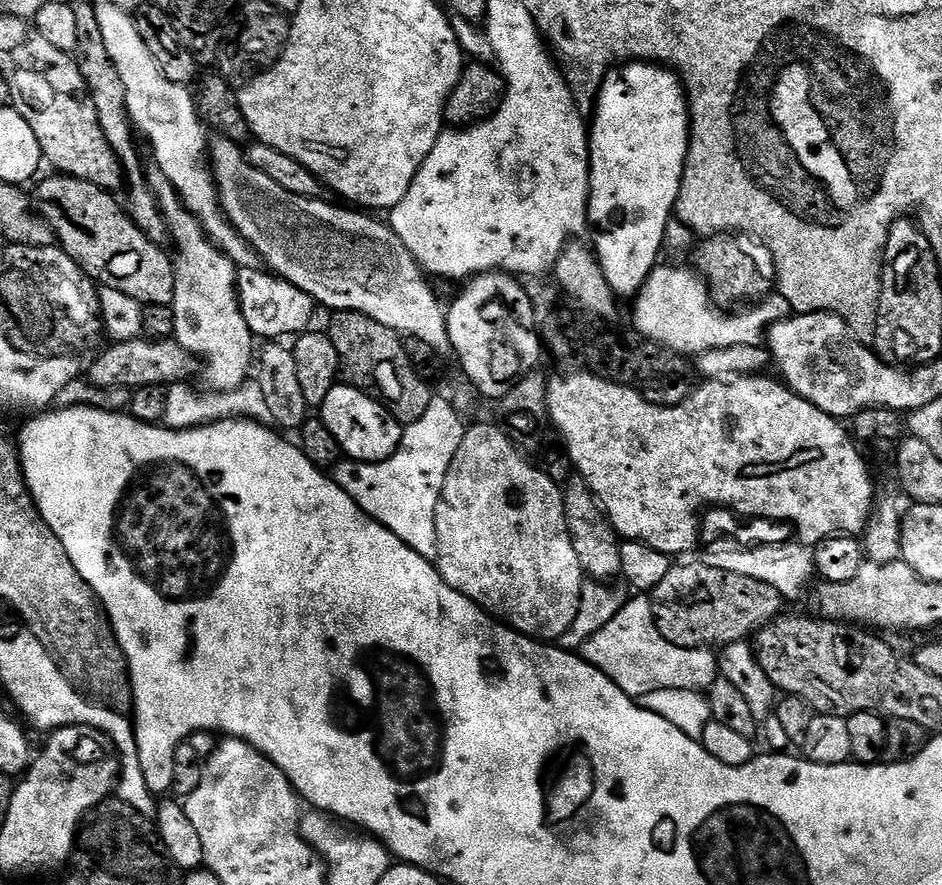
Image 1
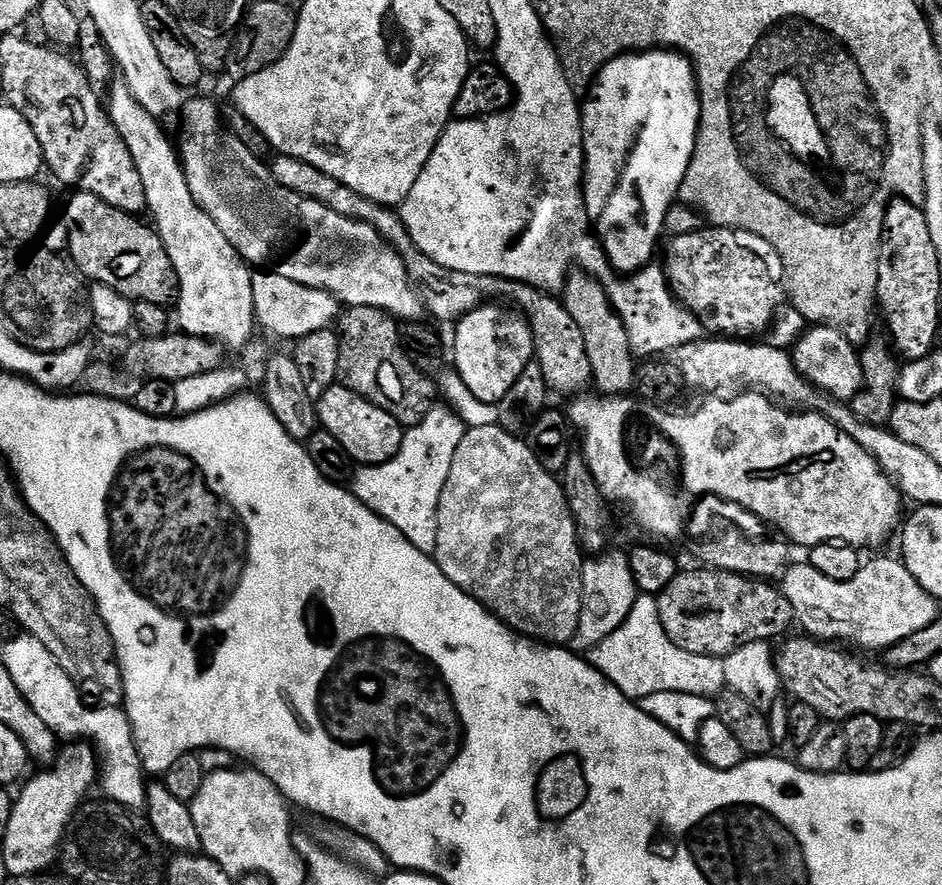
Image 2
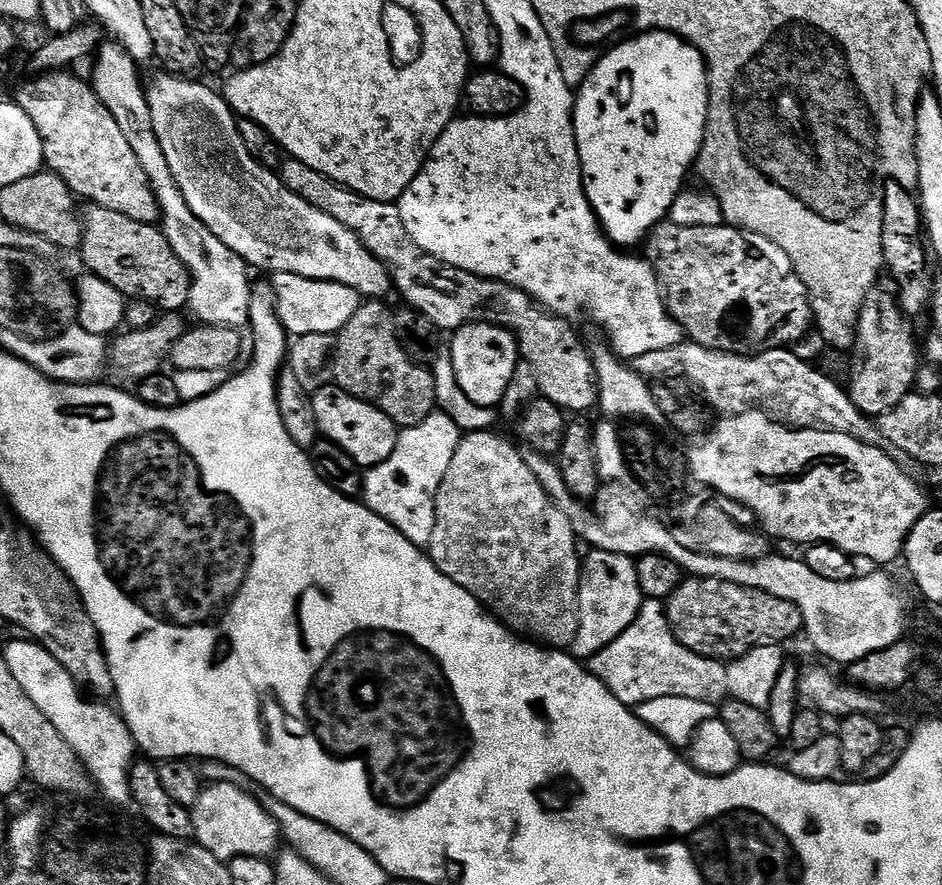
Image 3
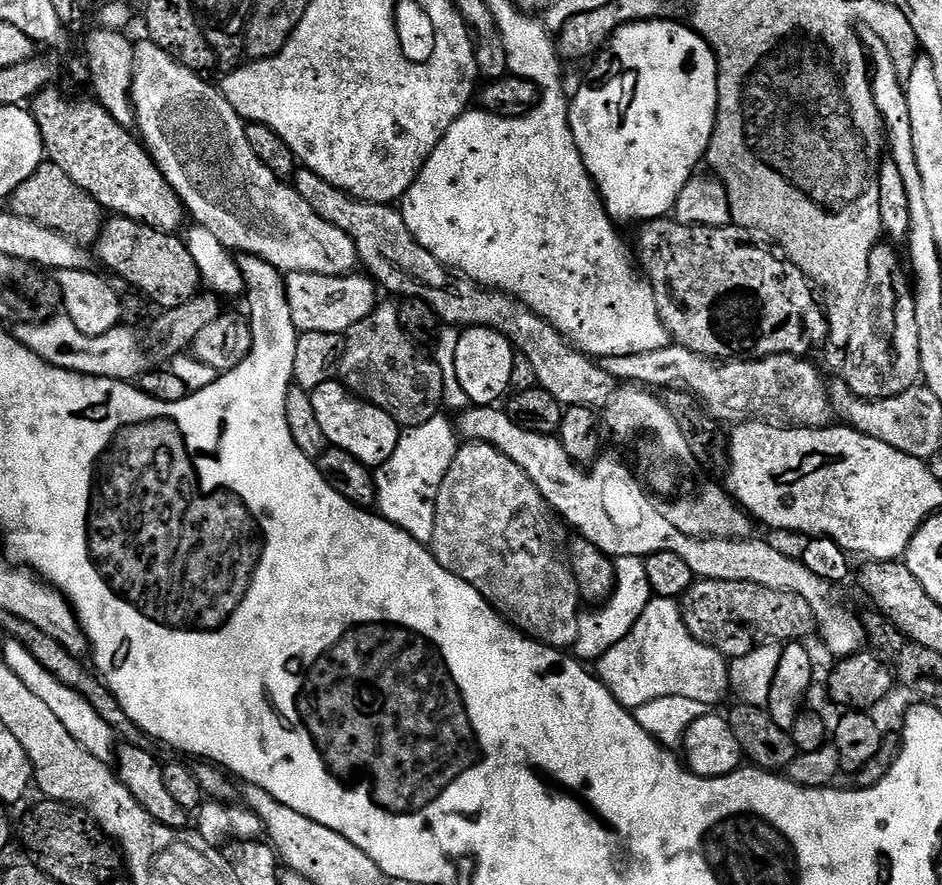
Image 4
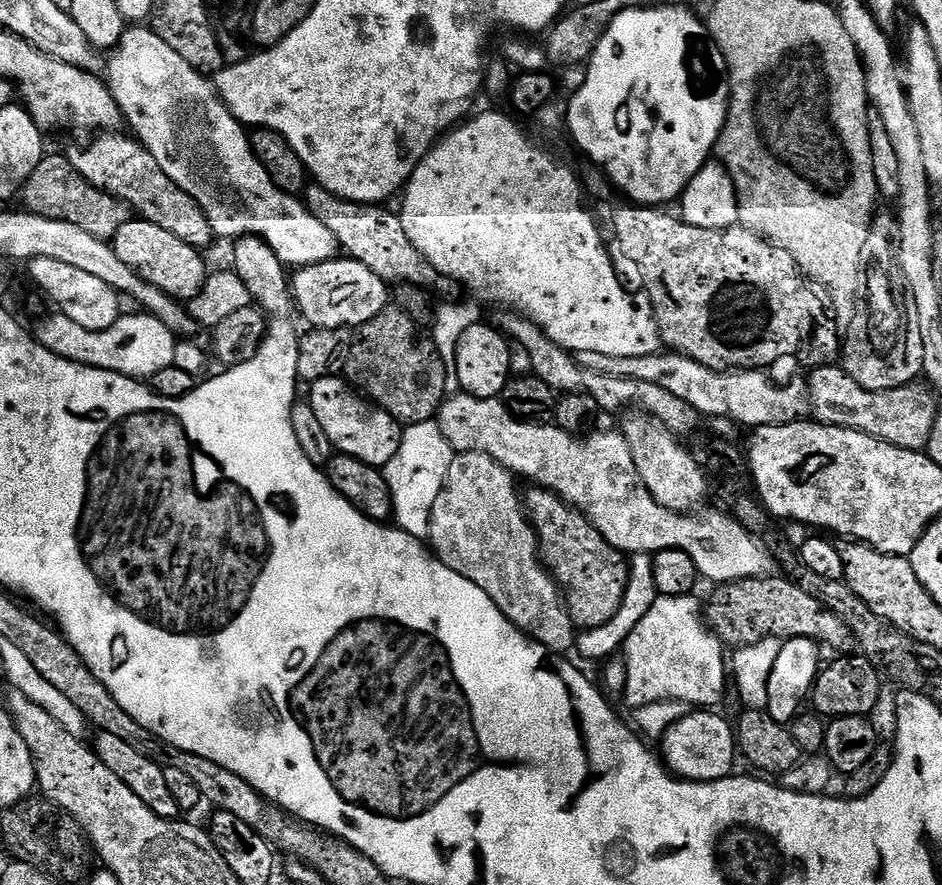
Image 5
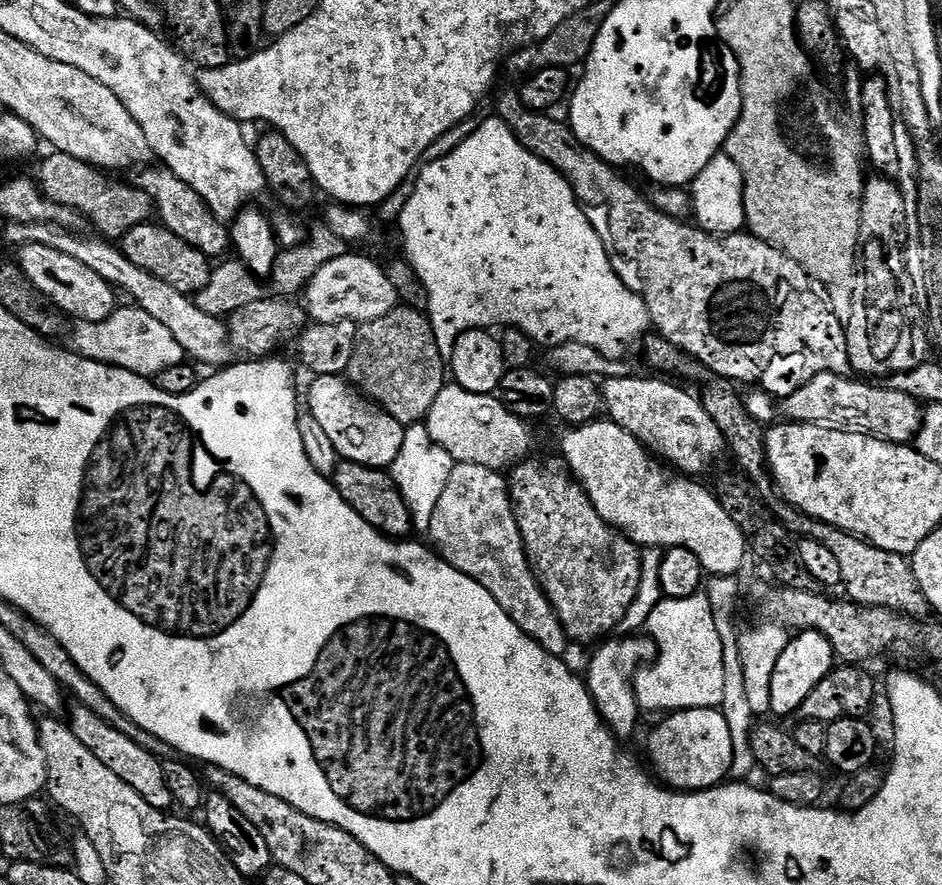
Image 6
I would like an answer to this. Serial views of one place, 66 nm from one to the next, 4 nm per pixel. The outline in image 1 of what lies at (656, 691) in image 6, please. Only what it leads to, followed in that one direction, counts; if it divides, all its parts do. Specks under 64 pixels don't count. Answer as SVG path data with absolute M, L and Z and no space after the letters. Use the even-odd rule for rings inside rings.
M644 594L632 597L633 600L626 601L616 613L613 611L595 632L583 637L584 645L578 648L579 655L633 698L656 690L690 690L703 693L718 678L717 653L712 648L683 648L666 642L656 625L651 599Z

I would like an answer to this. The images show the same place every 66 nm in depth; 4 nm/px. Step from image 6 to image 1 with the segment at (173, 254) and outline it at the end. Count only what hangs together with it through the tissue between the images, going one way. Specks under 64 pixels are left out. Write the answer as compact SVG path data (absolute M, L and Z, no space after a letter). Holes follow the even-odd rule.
M52 174L34 192L34 204L45 224L52 228L59 247L97 285L122 290L142 305L171 305L174 298L174 260L128 217L127 211L107 188L99 188L73 176Z

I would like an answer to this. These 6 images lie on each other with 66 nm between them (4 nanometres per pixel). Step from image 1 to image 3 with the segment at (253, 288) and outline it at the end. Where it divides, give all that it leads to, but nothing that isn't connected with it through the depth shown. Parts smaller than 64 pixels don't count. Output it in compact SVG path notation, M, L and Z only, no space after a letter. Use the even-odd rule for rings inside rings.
M276 272L271 275L270 283L275 290L280 321L285 331L293 337L316 333L337 335L362 303L362 297L355 288L329 280L304 279L301 275Z

